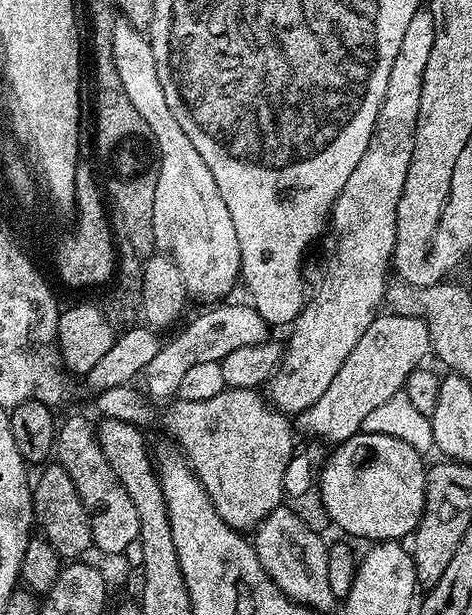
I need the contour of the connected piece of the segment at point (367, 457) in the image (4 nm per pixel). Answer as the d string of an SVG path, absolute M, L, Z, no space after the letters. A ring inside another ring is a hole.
M360 432L349 440L338 443L326 455L319 472L319 491L332 523L340 526L352 539L368 538L368 543L393 542L414 535L425 508L428 467L423 466L424 455L415 451L404 440L393 436Z

